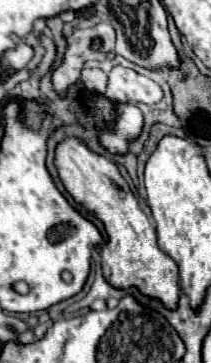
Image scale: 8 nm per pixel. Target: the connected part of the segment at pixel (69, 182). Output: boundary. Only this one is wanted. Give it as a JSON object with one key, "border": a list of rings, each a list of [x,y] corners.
{"border":[[[77,137],[63,139],[61,143],[57,143],[53,163],[57,167],[61,183],[75,199],[75,203],[93,213],[105,227],[107,241],[101,247],[101,265],[105,279],[115,287],[135,285],[141,293],[161,299],[167,307],[175,307],[179,299],[177,263],[165,251],[159,249],[155,227],[141,211],[137,197],[129,189],[117,165],[111,159],[93,153],[87,143]]]}

